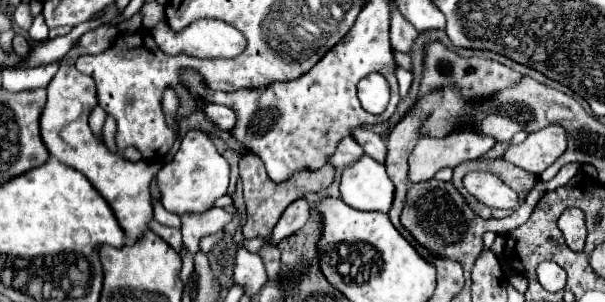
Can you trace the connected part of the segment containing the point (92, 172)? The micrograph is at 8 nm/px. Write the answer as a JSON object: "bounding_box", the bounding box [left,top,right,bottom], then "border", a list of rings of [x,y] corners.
{"bounding_box":[40,25,160,243],"border":[[[100,25],[92,31],[86,31],[76,47],[72,47],[60,61],[60,69],[54,75],[54,79],[48,85],[48,103],[42,111],[40,119],[40,131],[42,131],[42,141],[46,143],[48,151],[52,157],[58,161],[78,169],[88,177],[88,181],[98,189],[98,193],[110,203],[118,223],[126,231],[128,243],[140,241],[142,233],[150,229],[150,221],[154,219],[152,215],[152,197],[150,197],[150,183],[154,175],[160,169],[160,163],[156,161],[126,161],[114,153],[110,153],[102,143],[96,141],[88,127],[88,117],[90,111],[98,105],[96,99],[96,89],[94,81],[86,77],[84,73],[76,73],[72,61],[76,61],[80,55],[92,55],[100,53],[106,49],[106,25]]]}

